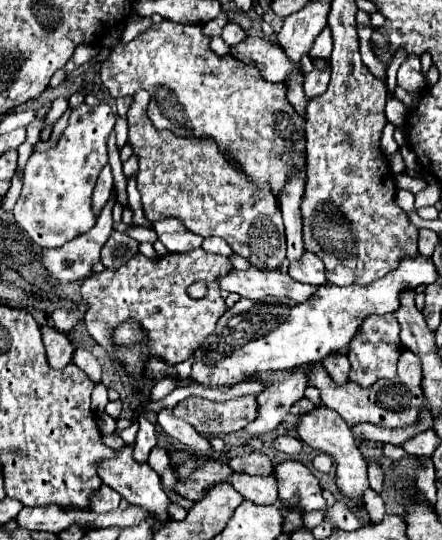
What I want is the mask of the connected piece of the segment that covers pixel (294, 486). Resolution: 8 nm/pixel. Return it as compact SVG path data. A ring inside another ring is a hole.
M285 461L275 467L275 479L279 485L279 497L299 497L301 511L325 509L325 499L321 495L321 487L317 477L299 461Z

